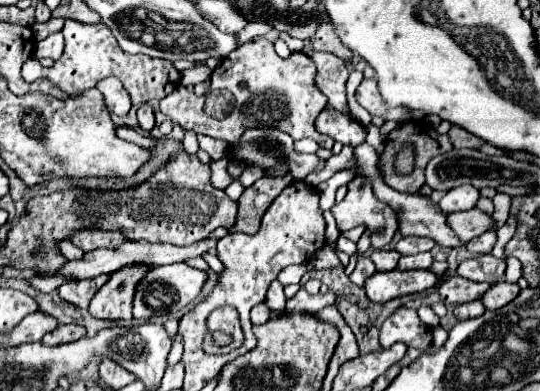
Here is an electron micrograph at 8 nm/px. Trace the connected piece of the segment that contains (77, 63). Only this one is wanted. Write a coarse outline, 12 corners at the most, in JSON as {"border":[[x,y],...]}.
{"border":[[64,24],[54,66],[32,57],[22,78],[70,96],[118,76],[132,104],[162,100],[172,64],[126,54],[110,28]]}

